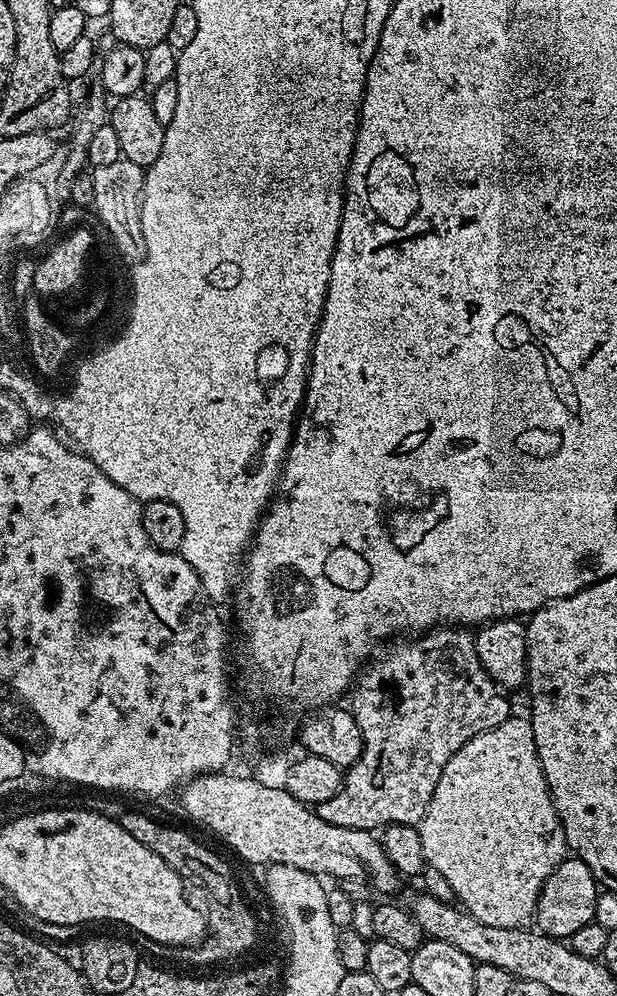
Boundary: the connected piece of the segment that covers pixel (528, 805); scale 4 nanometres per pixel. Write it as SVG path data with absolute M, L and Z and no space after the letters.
M513 715L502 726L494 726L466 742L458 754L446 762L446 770L442 770L442 778L438 778L438 786L434 786L434 798L430 798L430 806L426 806L426 814L420 819L418 829L421 836L422 850L427 867L438 870L442 878L450 882L450 890L454 890L456 900L462 905L463 911L469 912L478 922L486 922L490 926L506 926L507 928L522 928L533 923L536 914L536 903L540 897L542 886L550 874L566 859L569 851L568 843L562 830L562 822L554 810L552 795L542 770L542 762L538 758L538 750L534 742L534 730L531 719Z

